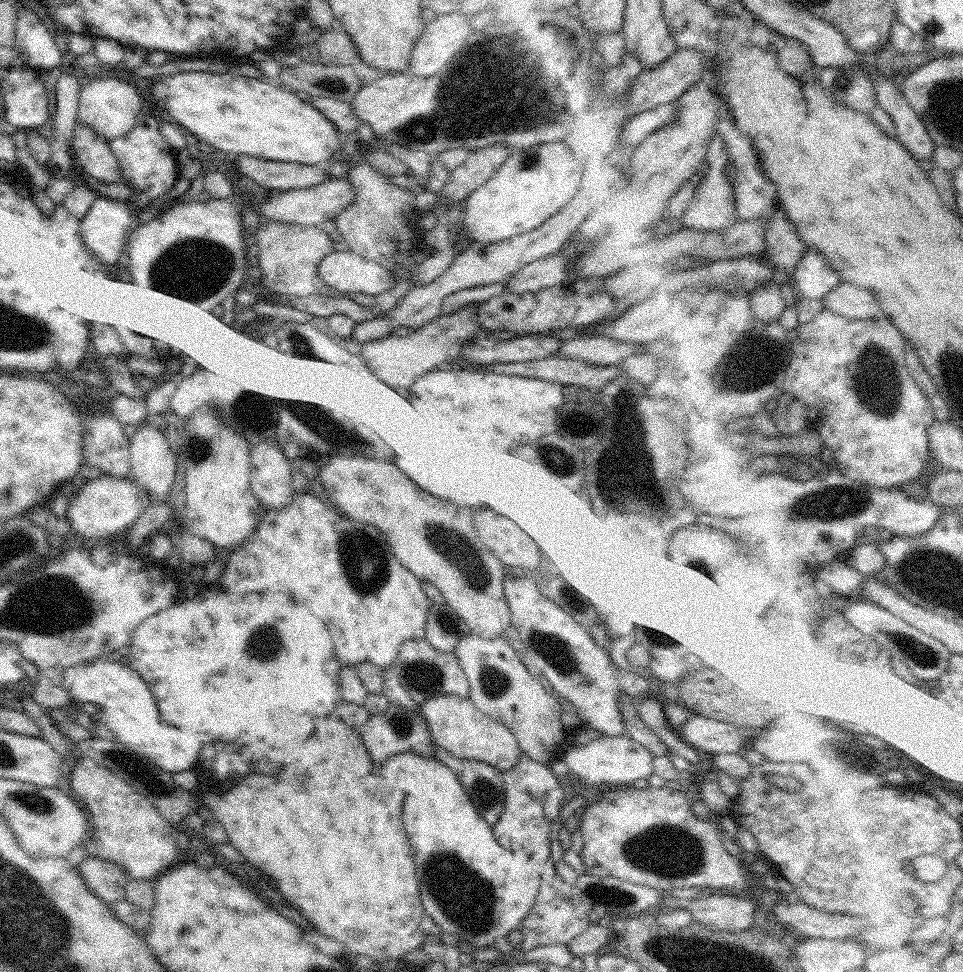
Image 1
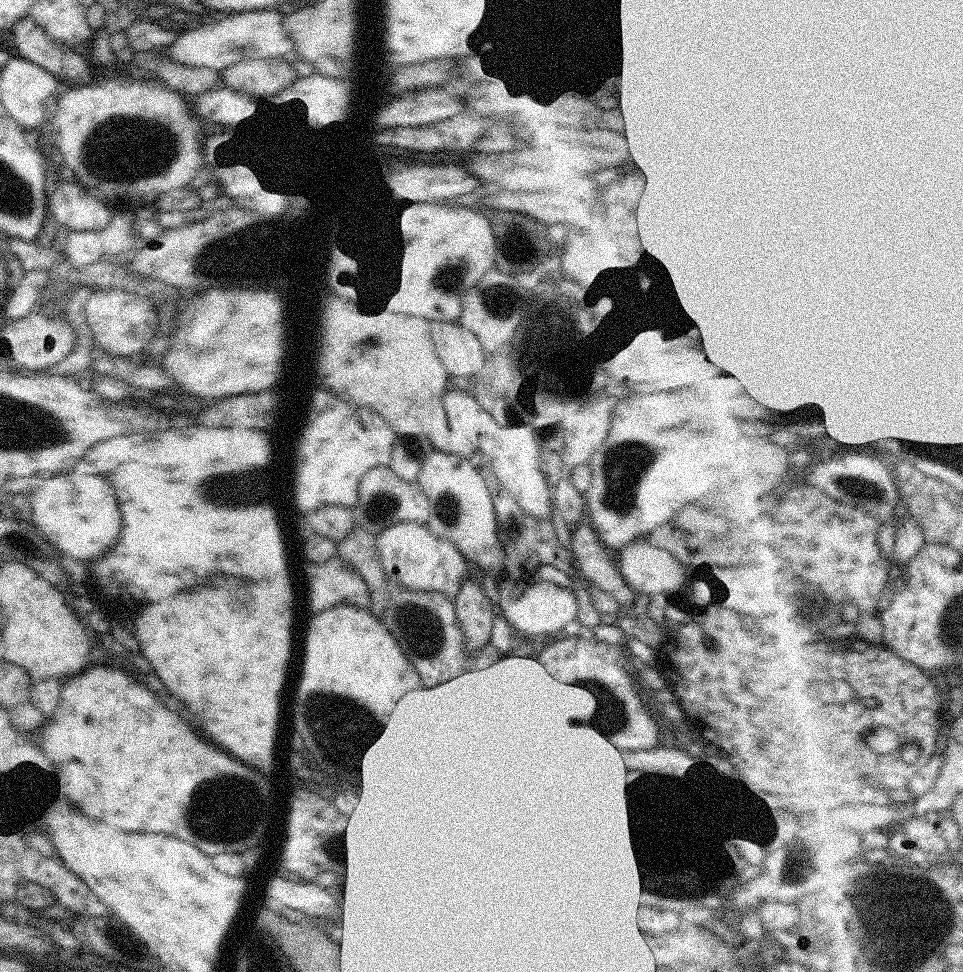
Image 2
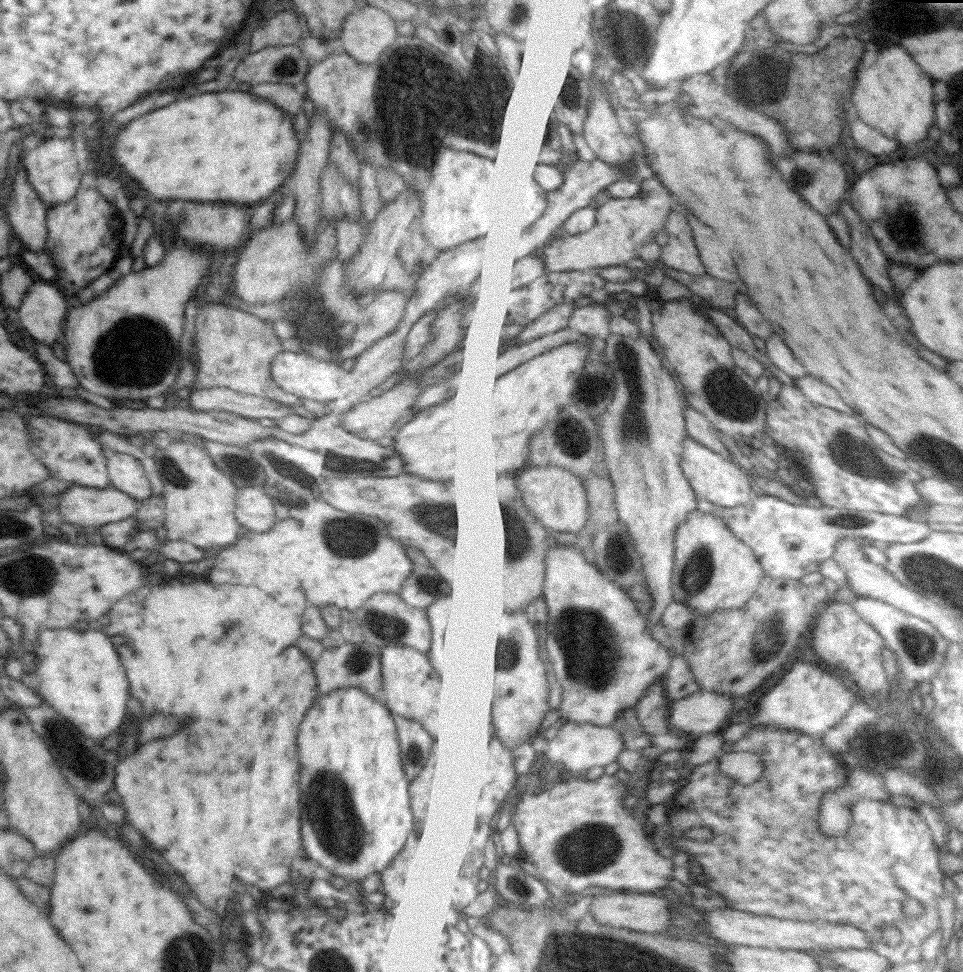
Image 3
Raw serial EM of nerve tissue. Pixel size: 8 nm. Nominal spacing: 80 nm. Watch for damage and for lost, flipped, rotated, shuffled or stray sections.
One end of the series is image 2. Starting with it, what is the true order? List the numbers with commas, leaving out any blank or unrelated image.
2, 1, 3

